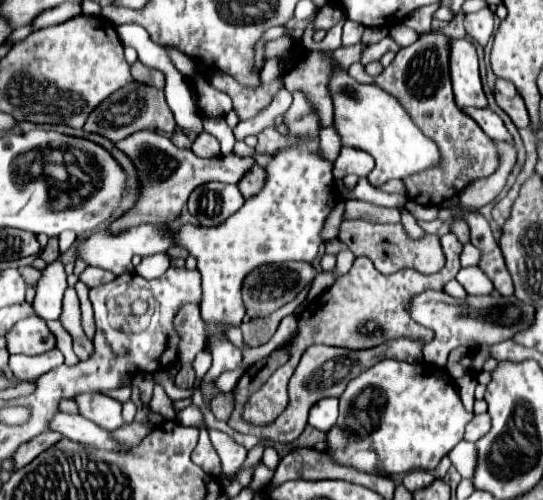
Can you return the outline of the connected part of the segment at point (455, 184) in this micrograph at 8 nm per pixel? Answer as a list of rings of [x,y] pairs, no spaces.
[[[430,32],[426,36],[420,36],[412,46],[398,50],[392,64],[384,68],[384,72],[374,78],[374,82],[390,92],[406,108],[414,124],[442,150],[442,166],[426,170],[426,174],[414,174],[414,178],[404,178],[410,200],[426,206],[436,206],[442,200],[458,196],[458,192],[474,180],[492,176],[498,170],[500,154],[496,144],[470,116],[466,116],[454,104],[448,36],[444,36],[442,32]]]

